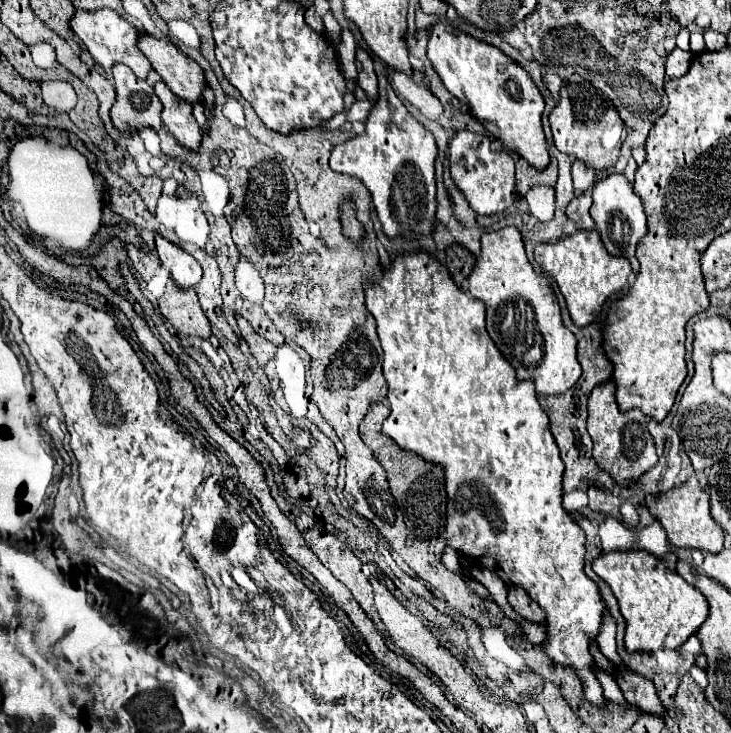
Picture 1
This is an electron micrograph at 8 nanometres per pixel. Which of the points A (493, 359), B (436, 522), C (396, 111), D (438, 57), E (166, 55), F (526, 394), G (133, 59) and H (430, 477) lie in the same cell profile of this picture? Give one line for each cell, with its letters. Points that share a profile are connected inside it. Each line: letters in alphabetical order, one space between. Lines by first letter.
A F
B H
C
D
E
G

